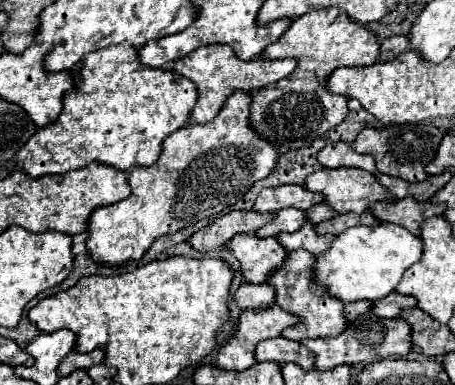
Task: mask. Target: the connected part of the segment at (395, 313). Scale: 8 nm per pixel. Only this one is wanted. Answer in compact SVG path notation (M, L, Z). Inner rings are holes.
M392 293L388 295L386 299L380 299L378 303L374 303L374 313L378 317L388 317L388 319L394 319L394 317L400 317L402 313L402 303L400 303L400 293Z

